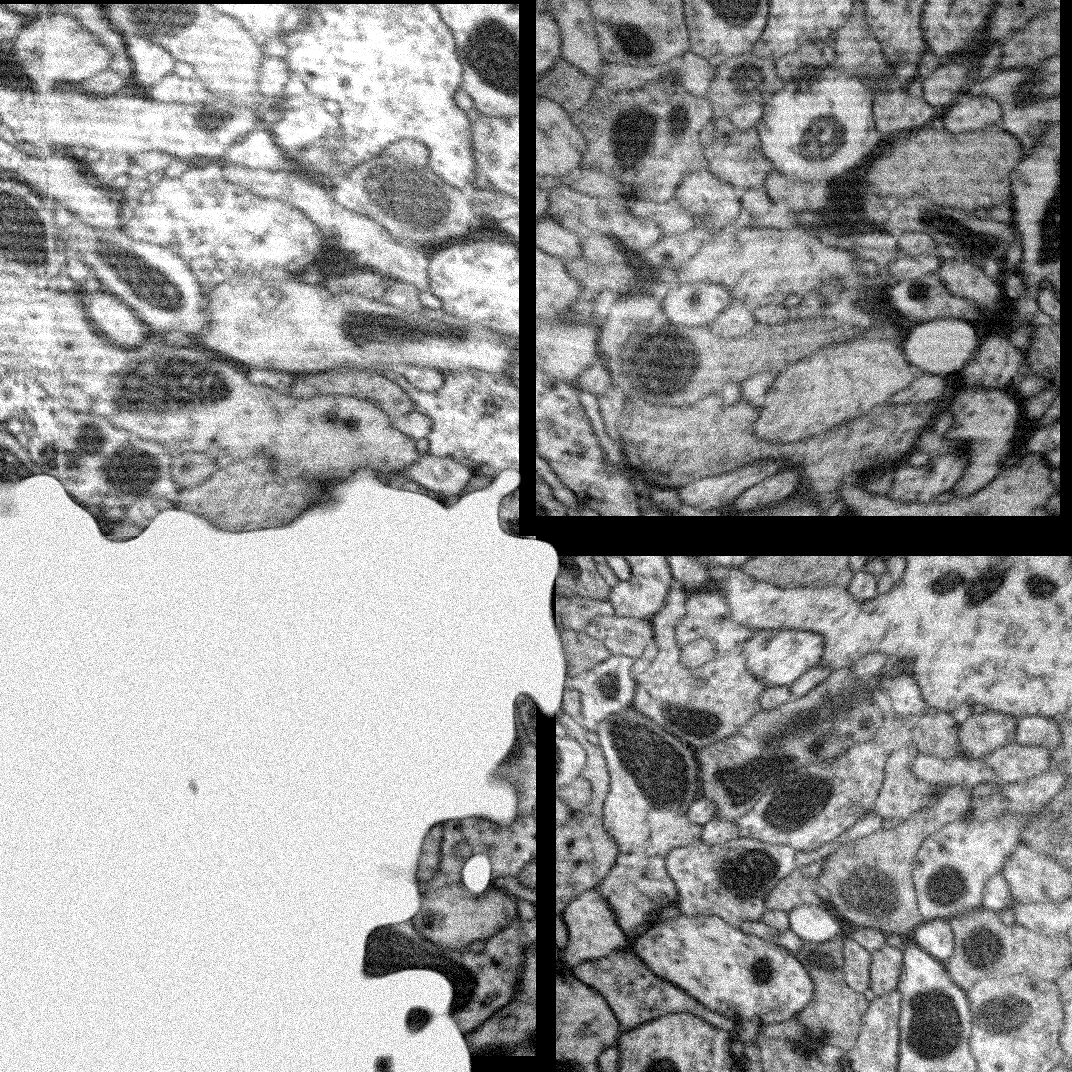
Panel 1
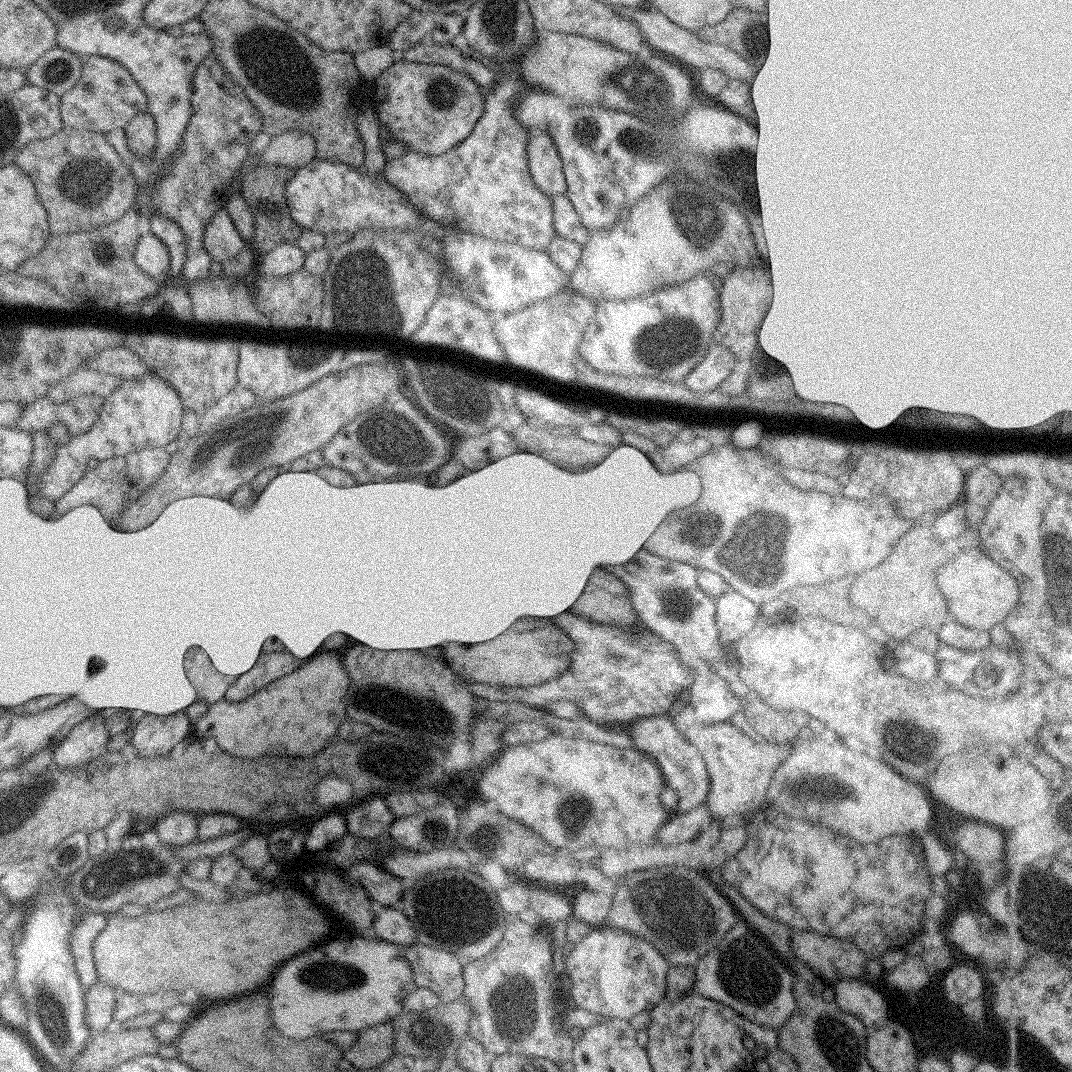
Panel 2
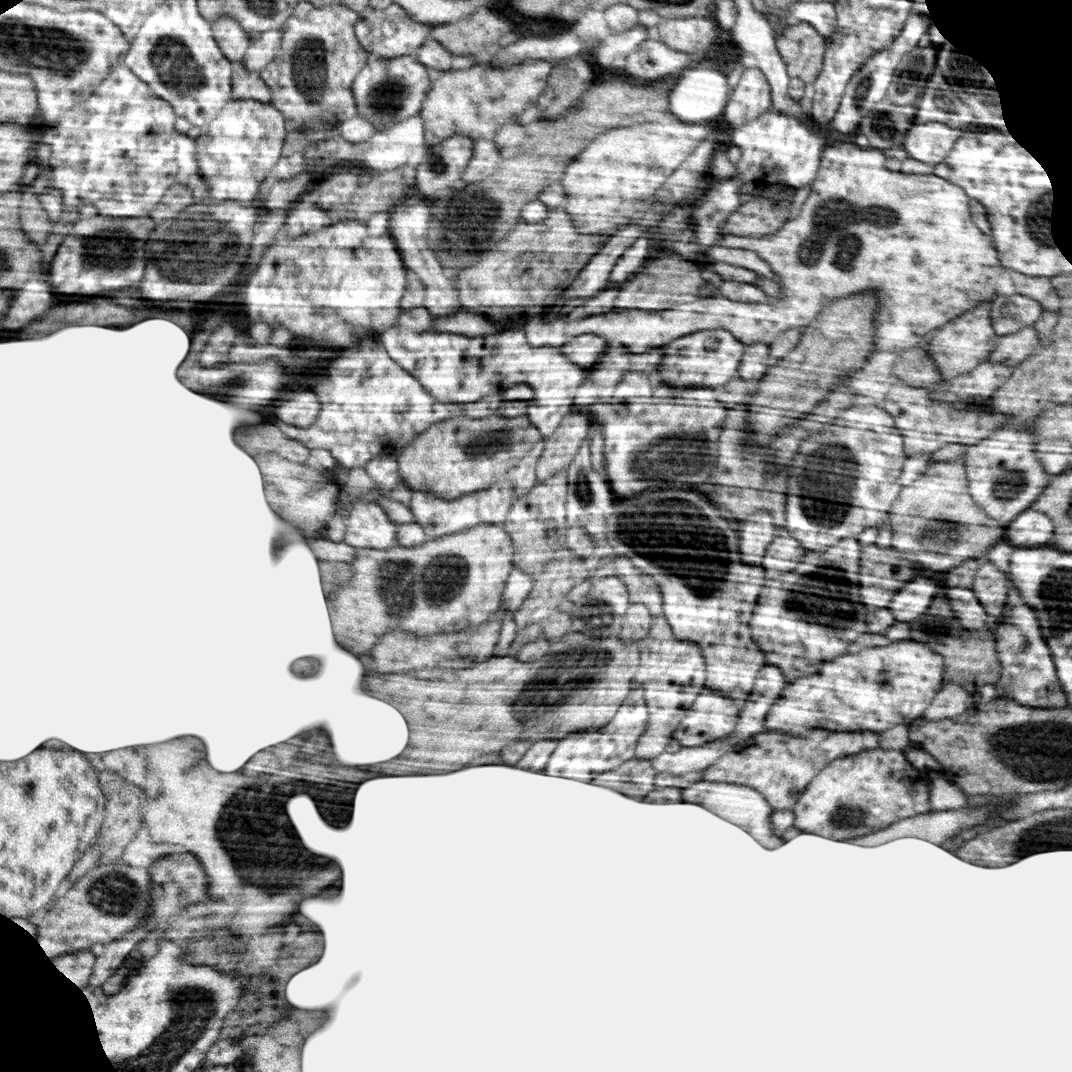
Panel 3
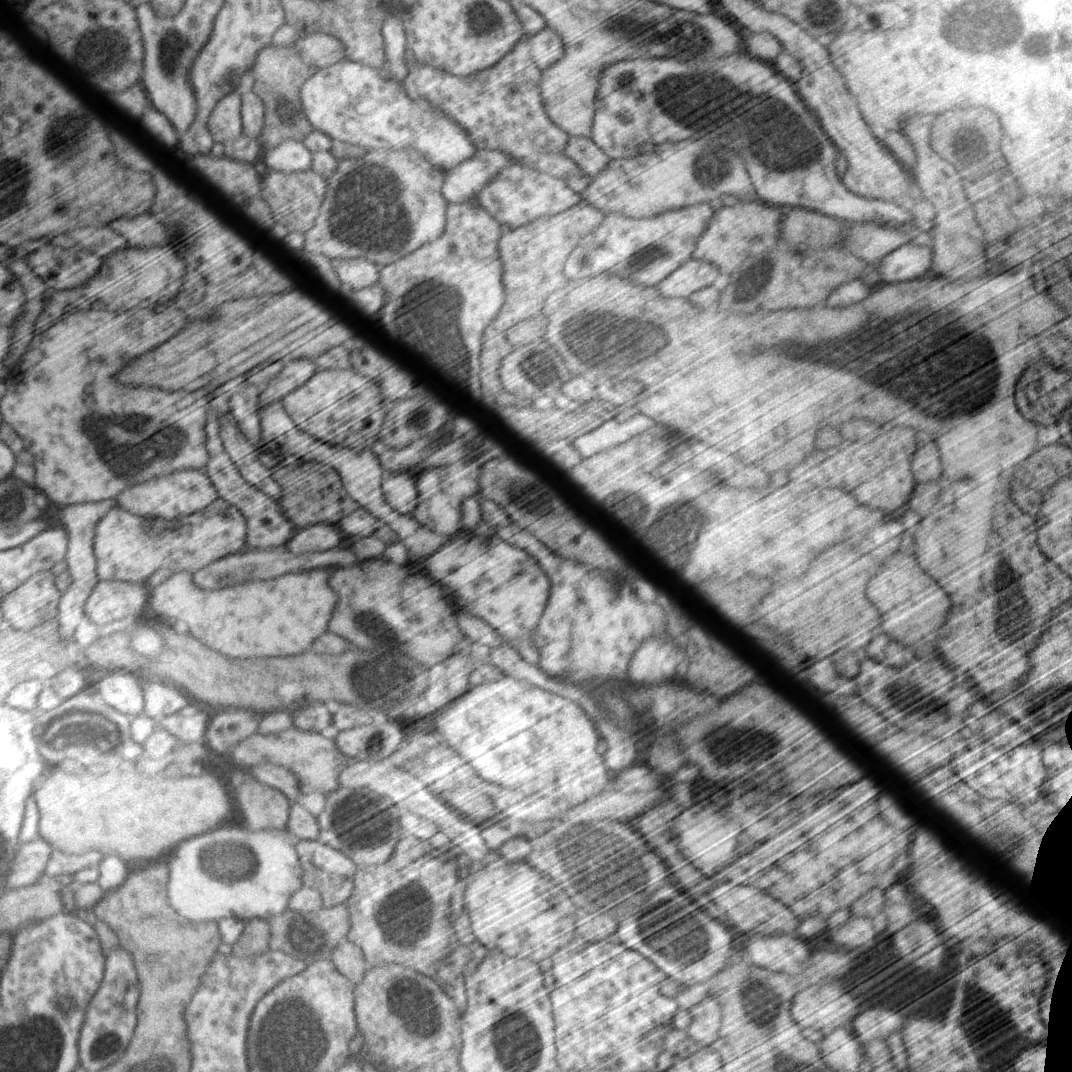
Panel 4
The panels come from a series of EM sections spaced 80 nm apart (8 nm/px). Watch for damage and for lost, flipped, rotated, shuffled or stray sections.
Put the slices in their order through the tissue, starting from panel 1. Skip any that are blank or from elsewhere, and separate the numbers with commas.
1, 3, 4, 2

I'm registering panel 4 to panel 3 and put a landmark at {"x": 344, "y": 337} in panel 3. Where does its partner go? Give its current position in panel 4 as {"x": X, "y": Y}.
{"x": 561, "y": 698}

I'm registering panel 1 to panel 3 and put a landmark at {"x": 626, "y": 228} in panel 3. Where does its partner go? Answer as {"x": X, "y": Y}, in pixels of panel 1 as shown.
{"x": 789, "y": 452}

